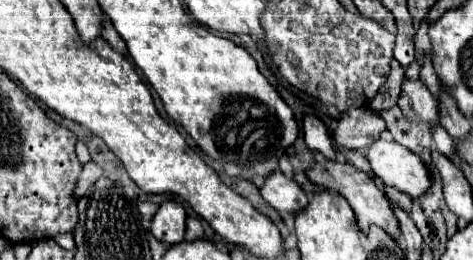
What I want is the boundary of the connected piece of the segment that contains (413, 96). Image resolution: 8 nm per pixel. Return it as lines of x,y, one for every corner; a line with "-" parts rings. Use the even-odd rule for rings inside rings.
409,77
403,79
403,91
399,97
401,111
415,123
435,123
439,119
437,101
429,93
423,81
413,81

